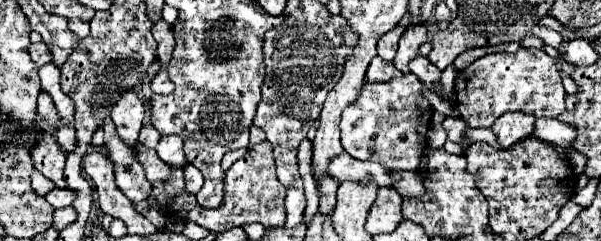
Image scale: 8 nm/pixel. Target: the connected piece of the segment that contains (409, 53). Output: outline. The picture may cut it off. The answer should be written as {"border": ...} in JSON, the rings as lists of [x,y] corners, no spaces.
{"border":[[[417,25],[417,27],[409,27],[401,41],[399,41],[399,51],[397,51],[397,57],[395,57],[395,67],[401,71],[401,73],[409,73],[409,61],[417,57],[419,53],[419,45],[423,45],[427,41],[427,29],[423,25]]]}

